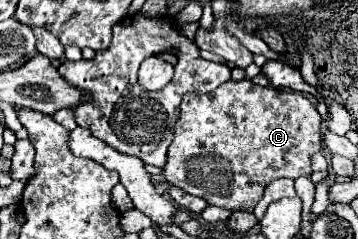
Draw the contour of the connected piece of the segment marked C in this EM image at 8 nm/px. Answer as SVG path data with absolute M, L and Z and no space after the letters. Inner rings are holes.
M227 81L211 93L187 93L181 101L181 115L175 123L175 137L163 167L165 181L185 193L205 199L209 205L229 211L253 211L267 183L311 173L311 155L321 151L321 117L315 105L297 91L261 87L253 81Z

